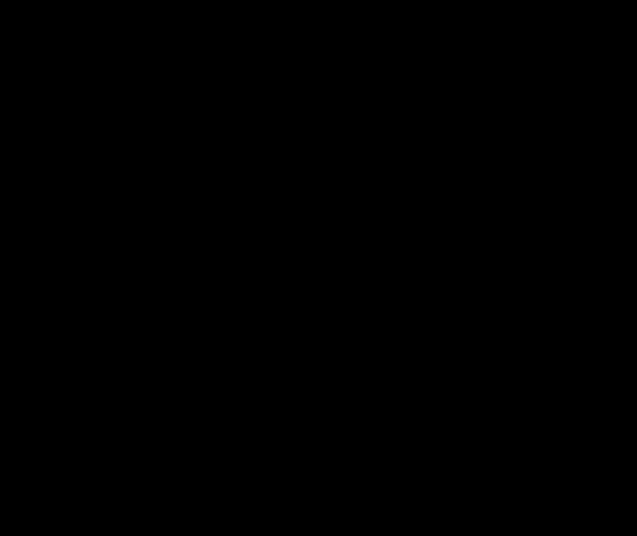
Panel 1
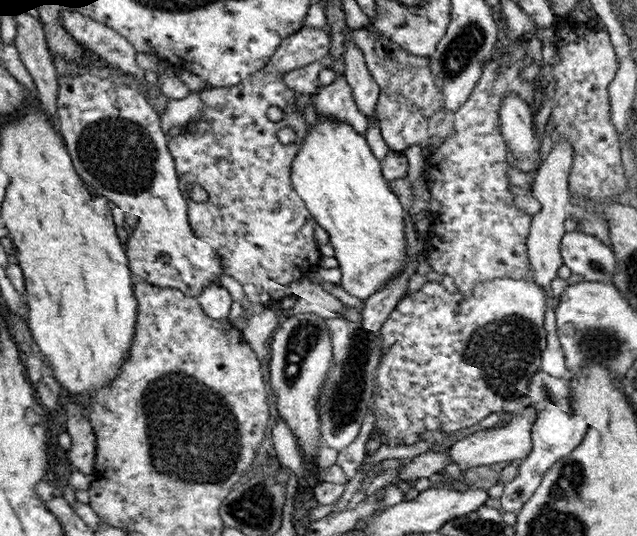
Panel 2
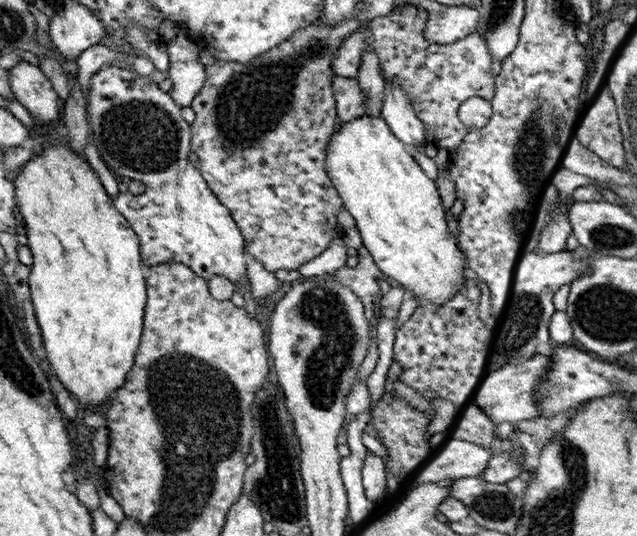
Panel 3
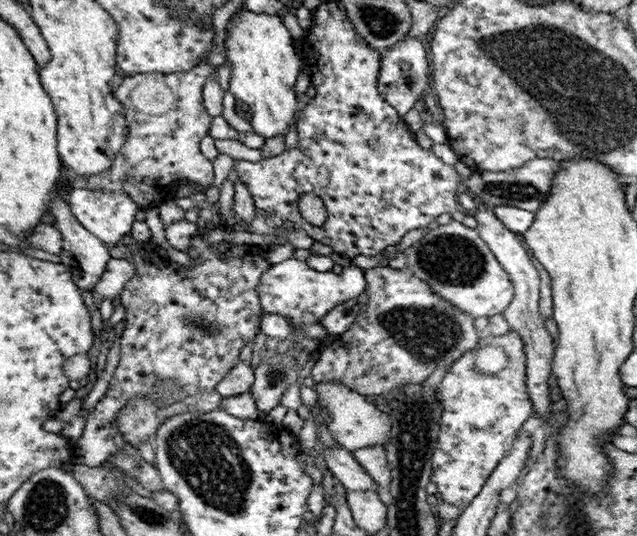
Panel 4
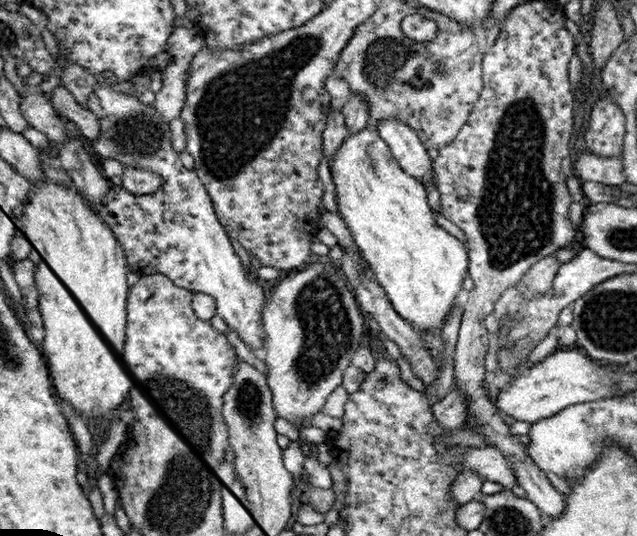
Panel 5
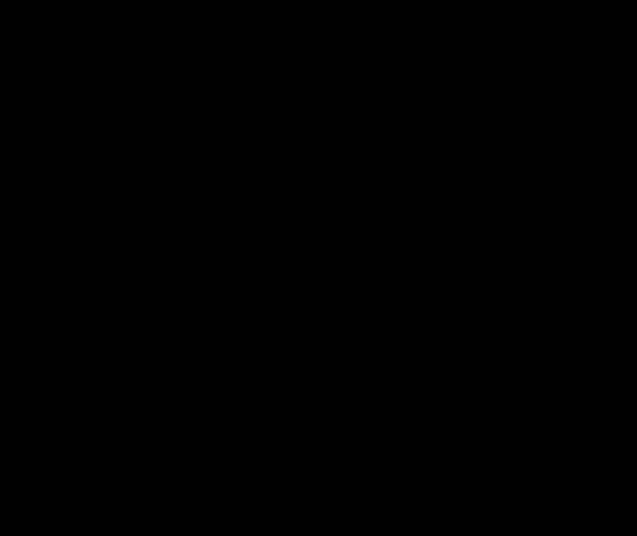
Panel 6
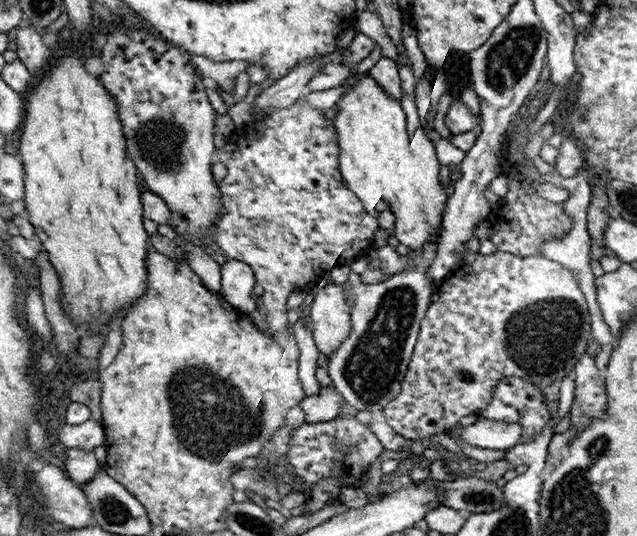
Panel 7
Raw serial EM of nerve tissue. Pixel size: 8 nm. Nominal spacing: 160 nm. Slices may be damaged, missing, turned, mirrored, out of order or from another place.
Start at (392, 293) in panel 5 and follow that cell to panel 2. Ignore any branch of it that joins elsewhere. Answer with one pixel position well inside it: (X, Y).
(336, 176)

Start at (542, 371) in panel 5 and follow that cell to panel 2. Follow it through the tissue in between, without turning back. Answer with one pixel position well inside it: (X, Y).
(513, 441)

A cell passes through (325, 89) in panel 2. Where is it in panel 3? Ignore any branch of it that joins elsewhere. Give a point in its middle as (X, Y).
(352, 103)

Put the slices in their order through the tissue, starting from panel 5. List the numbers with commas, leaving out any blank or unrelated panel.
5, 3, 2, 7, 4

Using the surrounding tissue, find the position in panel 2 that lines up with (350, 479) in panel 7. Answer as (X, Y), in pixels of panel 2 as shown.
(326, 507)

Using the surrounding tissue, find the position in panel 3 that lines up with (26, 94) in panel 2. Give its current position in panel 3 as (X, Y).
(47, 76)

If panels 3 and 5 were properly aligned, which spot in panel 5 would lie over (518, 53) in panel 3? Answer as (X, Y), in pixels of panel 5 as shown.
(504, 47)

